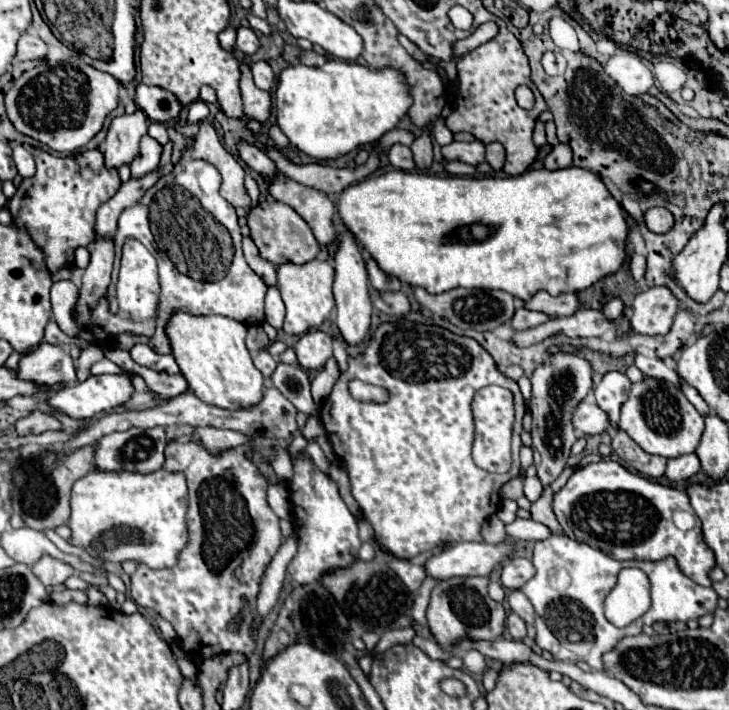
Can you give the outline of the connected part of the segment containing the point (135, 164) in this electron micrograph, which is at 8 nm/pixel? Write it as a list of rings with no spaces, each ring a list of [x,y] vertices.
[[[148,135],[142,137],[140,145],[142,145],[142,153],[138,153],[138,157],[130,163],[130,177],[132,179],[140,179],[146,173],[154,171],[160,163],[160,155],[162,155],[162,145]]]

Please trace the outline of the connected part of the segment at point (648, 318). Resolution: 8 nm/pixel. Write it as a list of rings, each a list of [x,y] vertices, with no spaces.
[[[652,287],[638,293],[632,303],[630,327],[640,335],[666,335],[678,311],[678,301],[668,287]]]

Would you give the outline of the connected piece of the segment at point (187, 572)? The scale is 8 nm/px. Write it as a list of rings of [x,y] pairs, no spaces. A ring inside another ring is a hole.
[[[172,441],[166,447],[166,471],[180,471],[186,475],[190,501],[188,501],[188,543],[178,555],[178,563],[170,569],[150,569],[146,565],[138,565],[136,573],[130,577],[130,595],[142,607],[156,609],[176,631],[182,647],[188,649],[186,653],[192,657],[192,641],[198,643],[198,659],[210,659],[220,653],[230,651],[254,651],[256,649],[256,629],[258,629],[258,611],[256,611],[256,597],[260,591],[260,579],[266,571],[266,565],[276,555],[282,545],[278,515],[270,509],[266,501],[268,483],[252,465],[250,459],[244,457],[240,451],[226,451],[218,457],[210,455],[202,445],[188,441],[178,443]],[[242,595],[250,599],[250,619],[246,619],[238,633],[228,631],[228,621],[240,613],[242,609]]]

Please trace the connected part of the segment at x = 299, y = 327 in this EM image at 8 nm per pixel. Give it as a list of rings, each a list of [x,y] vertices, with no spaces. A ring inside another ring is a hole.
[[[312,259],[304,265],[284,263],[276,269],[278,275],[278,291],[282,295],[282,301],[286,305],[286,319],[284,319],[284,333],[288,335],[304,335],[310,329],[318,329],[332,313],[334,309],[334,297],[332,297],[332,281],[334,281],[334,269],[328,261]]]

